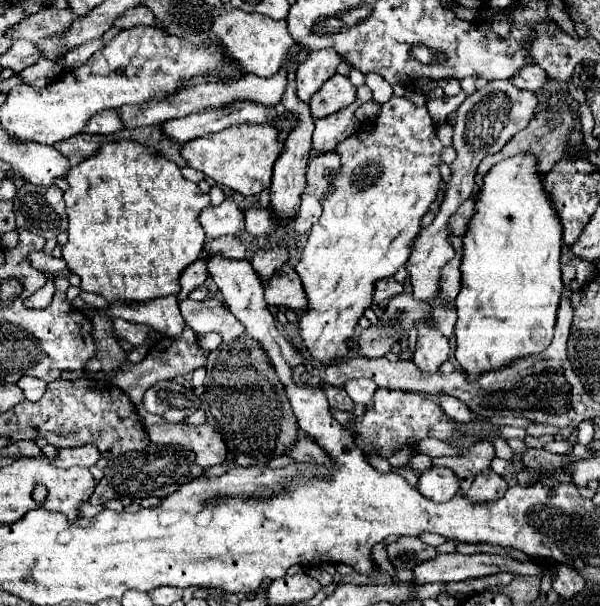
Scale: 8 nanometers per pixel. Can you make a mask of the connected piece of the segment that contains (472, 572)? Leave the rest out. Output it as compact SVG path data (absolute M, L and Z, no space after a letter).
M476 553L476 555L436 555L412 569L416 583L452 583L476 579L500 571L510 571L518 575L542 575L542 569L534 561L520 563L508 555Z

